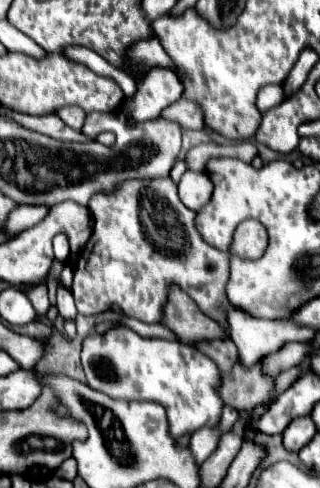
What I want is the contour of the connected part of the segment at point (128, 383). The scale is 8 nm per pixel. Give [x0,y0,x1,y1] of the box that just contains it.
[82,326,224,438]

